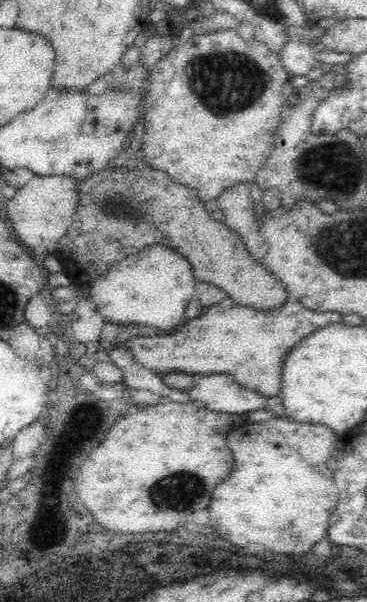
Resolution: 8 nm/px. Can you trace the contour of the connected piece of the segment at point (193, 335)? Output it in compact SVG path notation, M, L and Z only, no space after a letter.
M224 298L220 303L203 306L198 317L185 320L182 331L162 333L152 337L135 337L129 339L125 346L135 357L135 360L151 369L158 375L170 373L170 371L184 371L184 373L200 373L210 375L212 373L229 373L246 389L255 391L265 398L279 396L282 383L282 362L288 352L317 329L330 324L342 322L343 315L335 311L319 312L304 307L299 301L284 301L282 305L274 309L258 309L236 303L232 298Z

